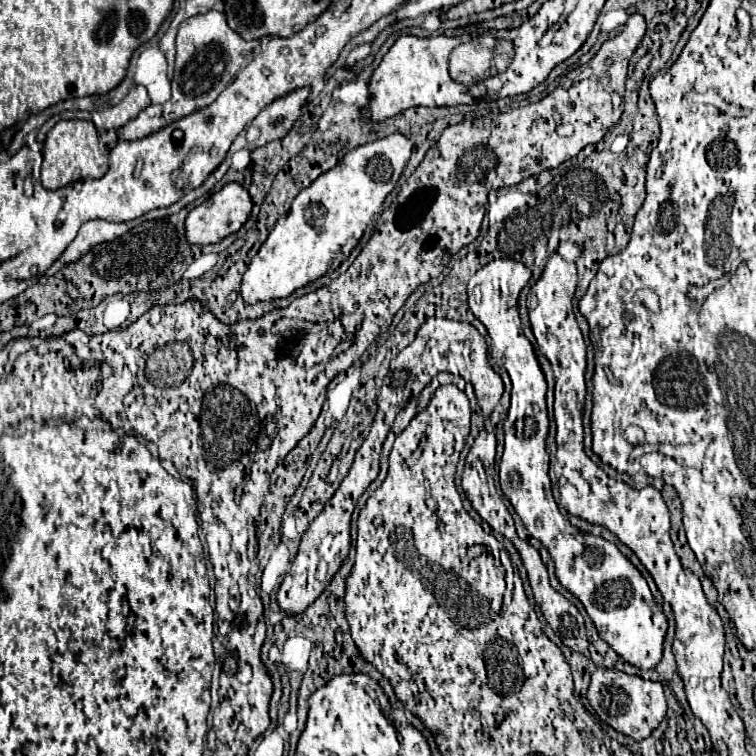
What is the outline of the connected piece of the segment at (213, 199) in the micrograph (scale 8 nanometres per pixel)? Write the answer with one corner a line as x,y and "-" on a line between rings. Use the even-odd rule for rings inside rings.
227,183
223,189
219,189
217,193
213,193
211,197
207,197
199,207
195,207
187,219
185,219
185,233
187,233
187,241
191,245
209,245
209,243
219,243
221,239
225,239
231,233
237,233
241,229
241,225
249,219
253,209
253,201
249,191
239,185
239,183

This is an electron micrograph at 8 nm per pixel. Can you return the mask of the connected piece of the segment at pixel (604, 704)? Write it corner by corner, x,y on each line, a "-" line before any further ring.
595,671
591,677
587,699
603,723
627,737
633,737
635,741
649,737
651,731
657,729
657,725
666,717
667,712
667,701
661,683
647,681
621,671

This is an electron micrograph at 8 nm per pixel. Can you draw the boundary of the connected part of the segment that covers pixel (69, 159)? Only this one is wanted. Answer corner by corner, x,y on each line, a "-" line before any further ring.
83,119
59,121
47,133
43,147
43,167
41,167
41,183
45,189
59,189
87,177
97,179
103,177
107,169
109,169
109,153
99,143
93,121
83,121

